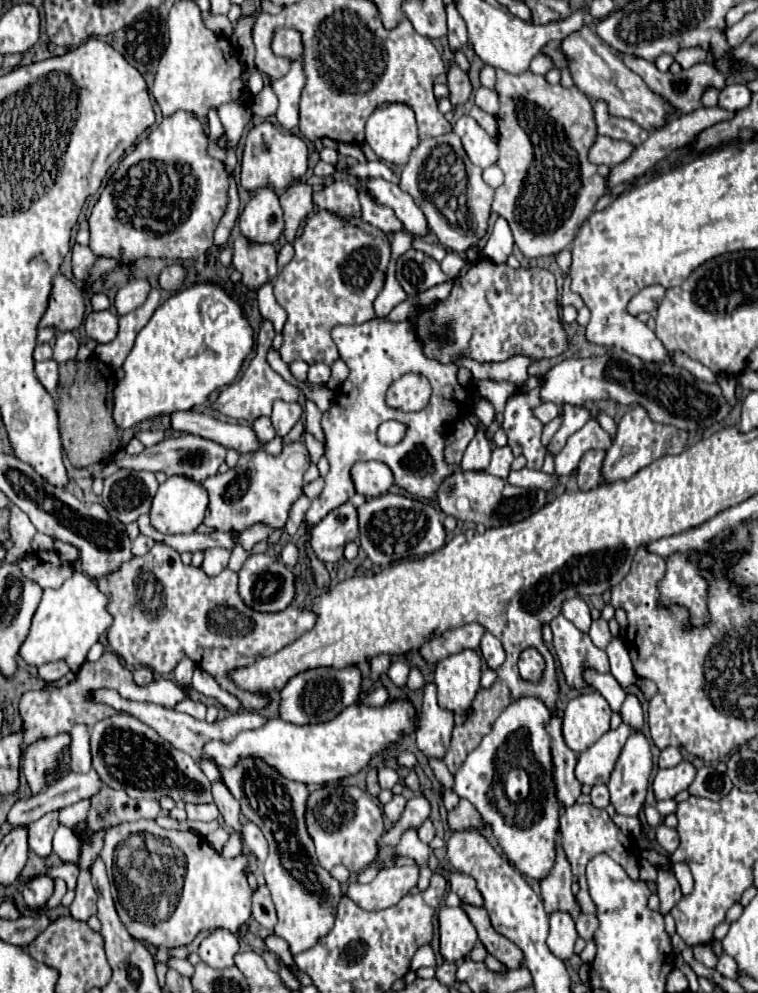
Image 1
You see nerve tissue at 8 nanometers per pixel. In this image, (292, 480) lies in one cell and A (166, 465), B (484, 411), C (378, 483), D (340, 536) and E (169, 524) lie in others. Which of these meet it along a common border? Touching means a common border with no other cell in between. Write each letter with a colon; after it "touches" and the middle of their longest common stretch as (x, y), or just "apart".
A: touches (209, 476)
B: apart
C: apart
D: apart
E: touches (208, 501)

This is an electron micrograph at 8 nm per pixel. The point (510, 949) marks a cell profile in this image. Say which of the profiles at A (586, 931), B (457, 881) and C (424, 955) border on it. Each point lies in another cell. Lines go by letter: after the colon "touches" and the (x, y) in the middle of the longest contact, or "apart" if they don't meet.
A: apart
B: touches (472, 905)
C: apart

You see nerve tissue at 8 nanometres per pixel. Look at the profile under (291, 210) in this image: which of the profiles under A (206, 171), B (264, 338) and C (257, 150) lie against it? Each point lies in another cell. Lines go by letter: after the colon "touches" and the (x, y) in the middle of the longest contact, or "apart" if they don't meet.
A: apart
B: apart
C: touches (289, 186)

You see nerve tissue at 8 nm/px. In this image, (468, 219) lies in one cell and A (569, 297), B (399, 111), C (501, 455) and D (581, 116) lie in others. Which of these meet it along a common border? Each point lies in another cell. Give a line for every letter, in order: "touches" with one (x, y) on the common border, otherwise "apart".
A: apart
B: touches (409, 154)
C: apart
D: touches (493, 199)

